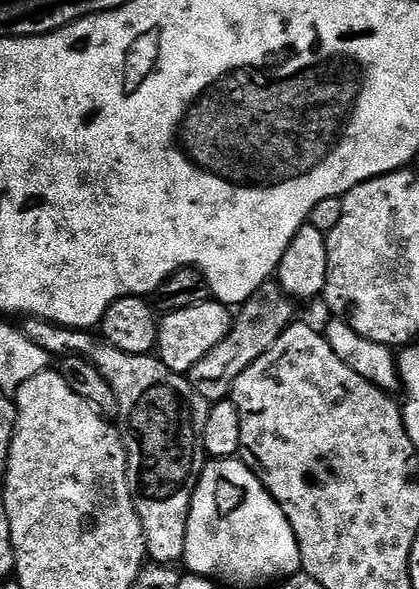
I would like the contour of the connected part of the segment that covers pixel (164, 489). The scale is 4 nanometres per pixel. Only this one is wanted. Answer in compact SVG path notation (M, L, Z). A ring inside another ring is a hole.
M26 318L21 321L20 329L29 341L46 350L52 358L71 354L83 356L97 366L104 378L108 378L108 386L112 386L116 393L116 420L120 425L122 441L126 444L126 473L130 479L130 492L134 496L136 514L140 514L144 530L146 555L156 564L177 565L186 555L190 507L202 472L208 463L204 446L204 426L208 422L211 401L196 394L189 379L183 373L168 370L168 366L164 366L164 362L157 355L124 354L124 350L116 350L116 346L107 344L93 331L62 328L59 324L48 323L47 320Z

